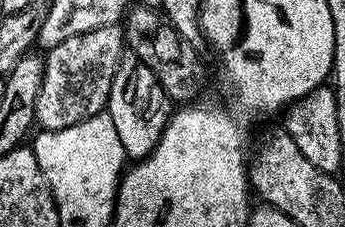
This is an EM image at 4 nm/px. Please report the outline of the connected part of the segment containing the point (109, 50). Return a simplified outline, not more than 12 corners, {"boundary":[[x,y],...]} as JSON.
{"boundary":[[113,24],[65,38],[43,62],[35,124],[104,111],[124,55]]}

